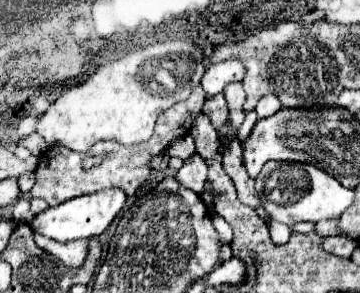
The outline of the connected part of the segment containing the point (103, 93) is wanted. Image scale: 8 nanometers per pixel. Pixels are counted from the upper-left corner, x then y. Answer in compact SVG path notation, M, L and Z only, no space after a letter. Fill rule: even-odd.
M171 37L161 43L129 49L119 59L95 71L85 83L67 89L39 117L37 133L49 147L65 145L73 151L87 151L101 139L123 145L143 143L153 135L157 115L185 101L201 83L203 73L203 49L191 37Z

